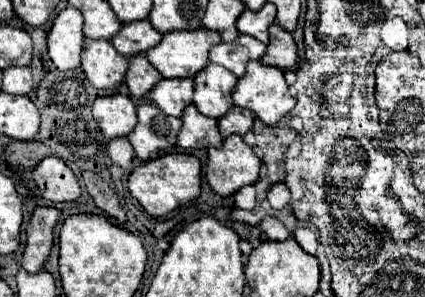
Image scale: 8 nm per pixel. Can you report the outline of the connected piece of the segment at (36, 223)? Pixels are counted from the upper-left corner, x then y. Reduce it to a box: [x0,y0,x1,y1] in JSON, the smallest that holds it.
[22,206,60,272]

